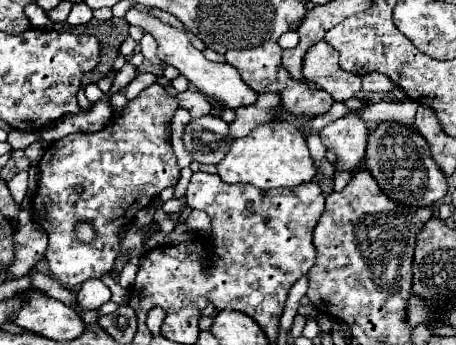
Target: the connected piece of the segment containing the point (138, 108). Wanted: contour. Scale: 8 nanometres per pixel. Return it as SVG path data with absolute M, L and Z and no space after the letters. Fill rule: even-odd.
M158 83L150 85L142 95L130 101L124 111L112 117L112 123L96 133L72 133L56 143L52 143L44 157L38 163L40 183L38 191L32 199L32 221L38 223L48 233L48 249L46 261L54 273L54 277L68 287L82 285L88 279L100 279L110 273L120 253L120 233L134 223L136 213L148 207L166 187L174 187L180 179L180 167L176 163L176 155L170 143L170 123L178 109L178 99L168 95L164 87ZM76 185L82 185L84 191L76 193ZM90 223L96 231L94 241L82 243L76 237L76 225Z

